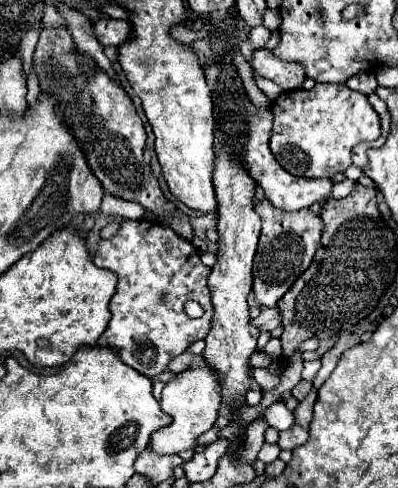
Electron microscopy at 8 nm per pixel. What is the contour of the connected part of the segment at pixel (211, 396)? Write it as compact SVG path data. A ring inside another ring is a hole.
M209 365L193 367L183 373L179 373L175 379L171 379L161 397L161 409L173 417L171 425L157 429L149 439L149 449L159 455L177 455L187 449L197 447L197 439L209 431L217 419L217 411L221 405L221 393L219 393L219 381Z

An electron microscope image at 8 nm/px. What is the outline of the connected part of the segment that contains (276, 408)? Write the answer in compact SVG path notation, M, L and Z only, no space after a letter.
M283 401L273 403L265 413L263 413L265 421L275 427L275 429L289 429L293 425L293 413L285 407Z

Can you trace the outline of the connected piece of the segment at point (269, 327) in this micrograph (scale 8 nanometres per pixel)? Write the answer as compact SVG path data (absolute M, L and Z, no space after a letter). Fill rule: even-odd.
M271 307L271 309L261 309L261 315L255 317L251 321L255 327L259 327L261 331L273 331L275 327L281 325L281 313L277 307Z

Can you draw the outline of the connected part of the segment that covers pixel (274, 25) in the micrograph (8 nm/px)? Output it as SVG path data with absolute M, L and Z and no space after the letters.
M267 9L265 15L263 15L263 25L265 25L271 33L277 33L277 31L279 31L279 25L281 25L281 15L279 15L279 11Z

